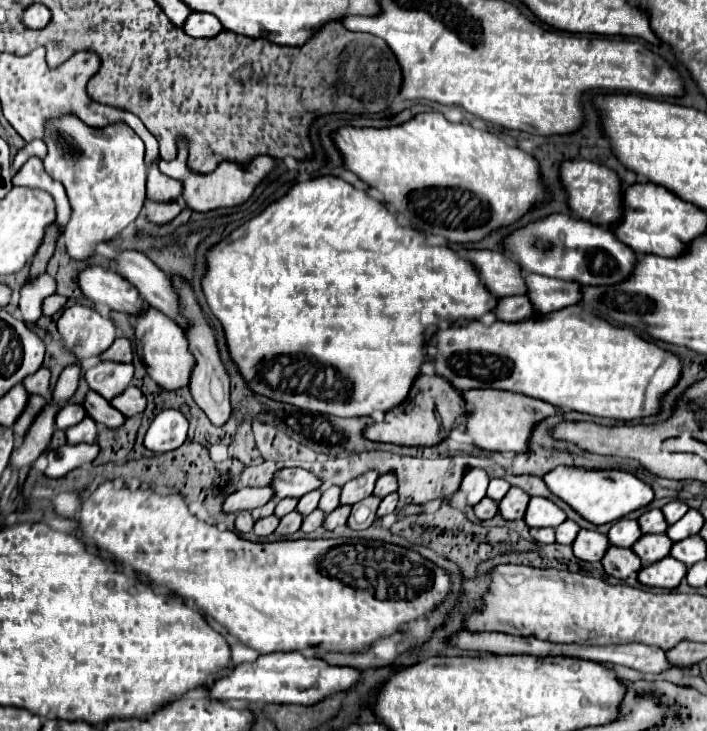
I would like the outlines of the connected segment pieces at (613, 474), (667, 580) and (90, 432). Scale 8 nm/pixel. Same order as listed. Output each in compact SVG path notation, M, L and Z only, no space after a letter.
M555 467L549 471L543 481L547 483L549 491L563 499L569 507L573 507L583 519L589 523L601 525L611 523L627 513L645 507L653 501L653 491L647 483L639 481L635 475L627 471L595 471L595 469L579 469L579 467Z
M665 557L657 563L645 565L639 573L637 579L639 583L647 587L661 587L661 589L675 589L681 579L685 577L685 565L673 557Z
M85 417L81 423L69 427L65 433L67 433L67 441L71 445L95 443L97 441L97 427L95 427L95 421L91 417Z

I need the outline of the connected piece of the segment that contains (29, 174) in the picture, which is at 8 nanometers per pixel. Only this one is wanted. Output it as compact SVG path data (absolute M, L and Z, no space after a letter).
M29 157L27 163L13 175L13 183L15 185L23 185L23 187L33 187L33 189L43 189L47 191L55 205L57 205L57 217L59 217L59 225L65 227L65 223L69 221L69 201L65 195L65 189L59 181L51 179L39 157Z

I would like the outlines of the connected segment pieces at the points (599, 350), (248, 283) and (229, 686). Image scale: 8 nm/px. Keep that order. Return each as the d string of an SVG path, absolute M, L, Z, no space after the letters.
M579 305L557 309L541 317L535 315L517 323L495 321L491 325L483 325L481 321L469 321L467 325L451 325L435 331L435 351L437 353L431 357L435 375L447 379L457 391L481 387L517 391L555 407L623 421L647 417L659 411L661 395L669 391L681 375L681 363L673 353L643 341L633 333L633 329L619 329L593 317L593 313L585 313Z
M323 175L295 183L287 191L287 195L273 201L265 211L251 217L247 223L231 231L231 235L221 239L219 243L211 245L205 251L205 261L207 261L207 271L201 279L201 289L211 313L223 325L229 357L235 363L239 375L245 379L247 387L253 393L265 395L273 401L283 401L307 411L317 411L337 417L371 415L373 411L389 411L393 409L393 405L399 405L407 397L409 385L413 383L413 377L417 377L421 363L425 361L425 353L423 353L425 331L429 327L439 325L441 321L457 323L461 319L479 319L481 315L493 311L497 301L497 297L493 297L483 287L475 267L469 261L465 261L465 257L457 255L449 247L425 245L425 237L421 231L399 225L397 219L377 199L367 197L365 191L355 189L347 181L333 175Z
M289 651L289 653L267 653L259 655L257 661L253 663L241 663L229 669L229 673L221 679L217 679L211 685L211 697L217 701L229 701L229 699L243 699L249 703L299 703L299 705L313 705L327 695L335 691L349 689L355 681L359 679L359 671L351 667L335 667L325 663L323 659L317 657L303 657L299 651Z

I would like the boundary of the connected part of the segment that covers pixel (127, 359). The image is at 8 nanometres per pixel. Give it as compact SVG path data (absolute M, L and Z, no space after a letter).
M115 339L113 345L103 351L101 361L121 361L121 363L131 363L133 359L133 351L131 351L131 343L129 339Z

